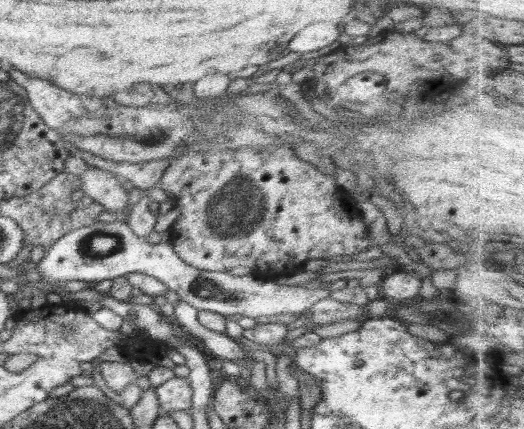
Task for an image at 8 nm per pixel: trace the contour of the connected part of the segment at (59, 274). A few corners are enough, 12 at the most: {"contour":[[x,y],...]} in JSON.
{"contour":[[126,222],[60,237],[41,282],[145,273],[198,310],[301,315],[329,287],[202,271]]}

